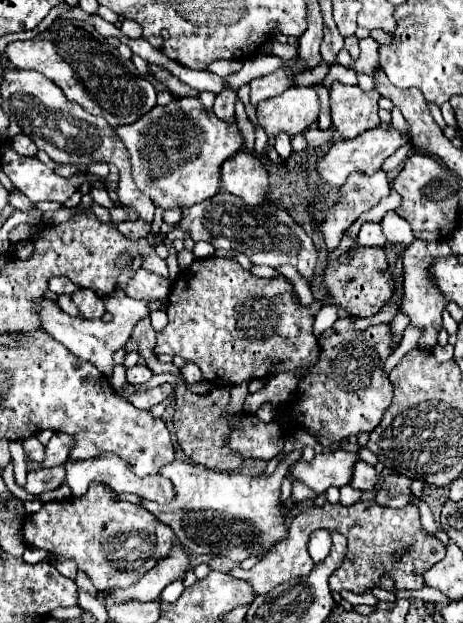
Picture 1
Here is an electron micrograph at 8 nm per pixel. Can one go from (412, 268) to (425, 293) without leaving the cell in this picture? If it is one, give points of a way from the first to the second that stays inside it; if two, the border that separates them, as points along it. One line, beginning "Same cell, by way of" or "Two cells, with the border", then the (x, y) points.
Same cell, by way of (419, 281)

